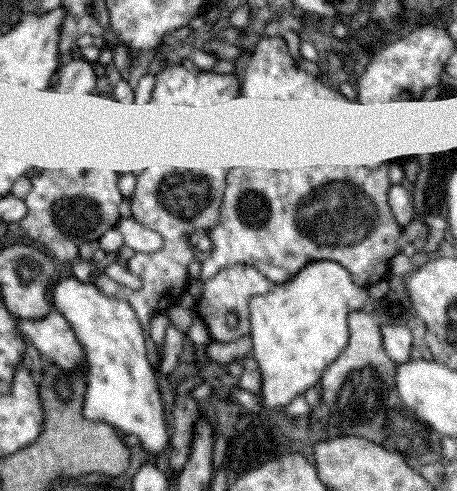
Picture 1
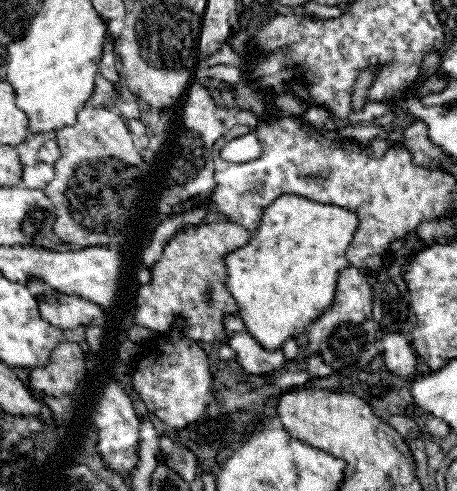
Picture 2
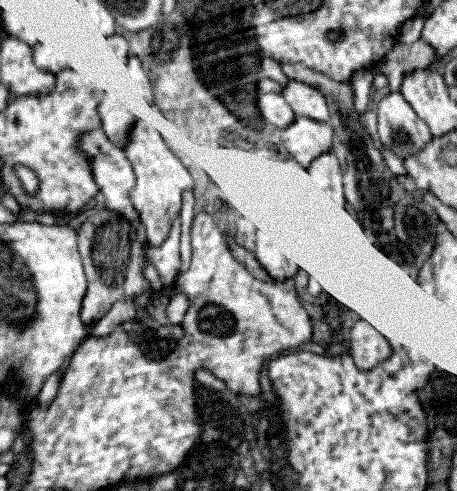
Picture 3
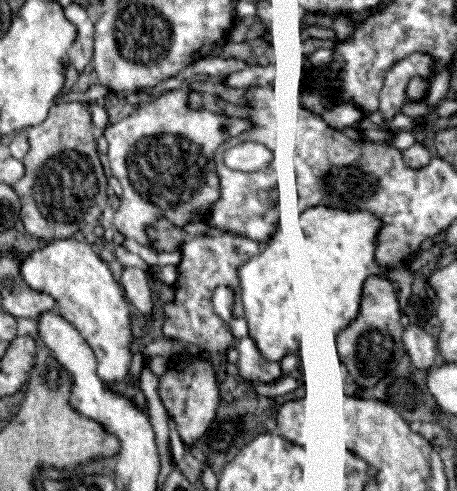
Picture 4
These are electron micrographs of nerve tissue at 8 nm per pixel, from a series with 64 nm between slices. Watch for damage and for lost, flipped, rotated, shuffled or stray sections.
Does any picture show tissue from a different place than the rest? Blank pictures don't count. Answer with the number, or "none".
3

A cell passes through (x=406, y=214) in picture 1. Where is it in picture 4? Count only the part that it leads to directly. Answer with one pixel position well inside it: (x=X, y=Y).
(x=418, y=157)

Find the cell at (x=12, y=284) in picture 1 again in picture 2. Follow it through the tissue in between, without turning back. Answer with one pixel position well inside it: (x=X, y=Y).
(x=63, y=311)

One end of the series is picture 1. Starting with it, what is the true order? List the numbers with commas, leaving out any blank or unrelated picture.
1, 4, 2

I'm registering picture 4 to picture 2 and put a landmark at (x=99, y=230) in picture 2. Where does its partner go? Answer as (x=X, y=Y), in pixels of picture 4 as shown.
(x=60, y=221)

